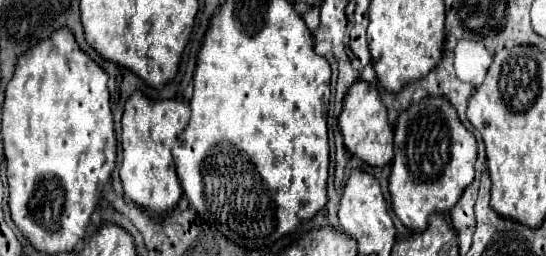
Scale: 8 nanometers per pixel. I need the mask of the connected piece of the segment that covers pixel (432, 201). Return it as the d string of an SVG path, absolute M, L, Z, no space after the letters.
M425 98L419 104L411 104L409 110L405 110L399 116L395 126L395 158L391 162L391 176L389 176L393 212L411 232L427 230L429 216L433 212L449 212L463 196L463 190L473 182L475 160L477 160L475 136L461 124L455 108L445 98Z

